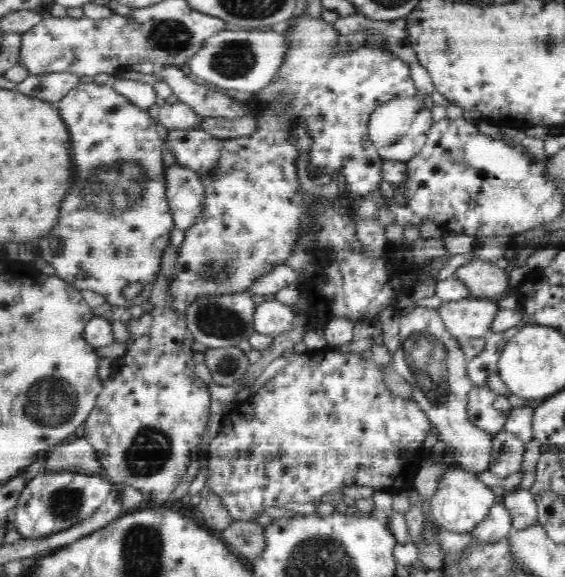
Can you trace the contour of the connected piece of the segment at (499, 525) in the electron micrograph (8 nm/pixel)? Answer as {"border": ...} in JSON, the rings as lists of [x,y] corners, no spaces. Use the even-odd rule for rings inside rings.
{"border":[[[496,503],[488,515],[470,532],[479,544],[489,544],[505,538],[510,533],[512,518],[503,503]]]}

